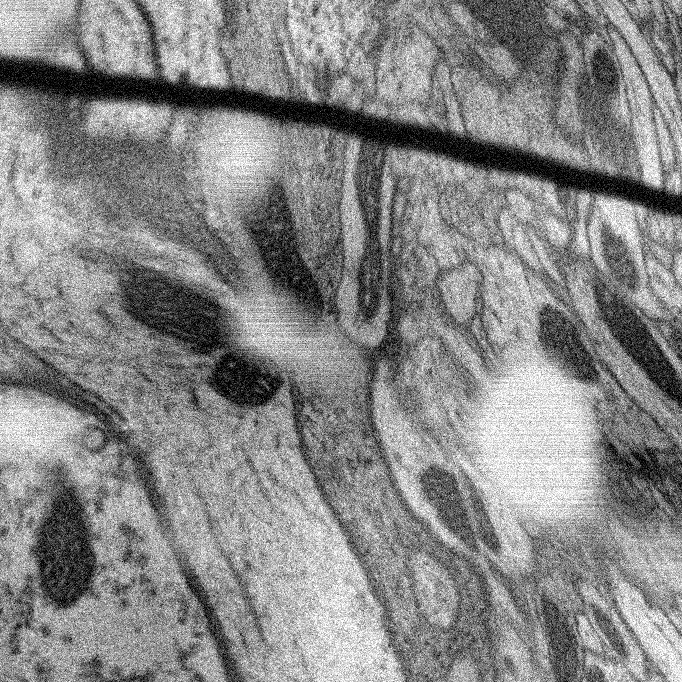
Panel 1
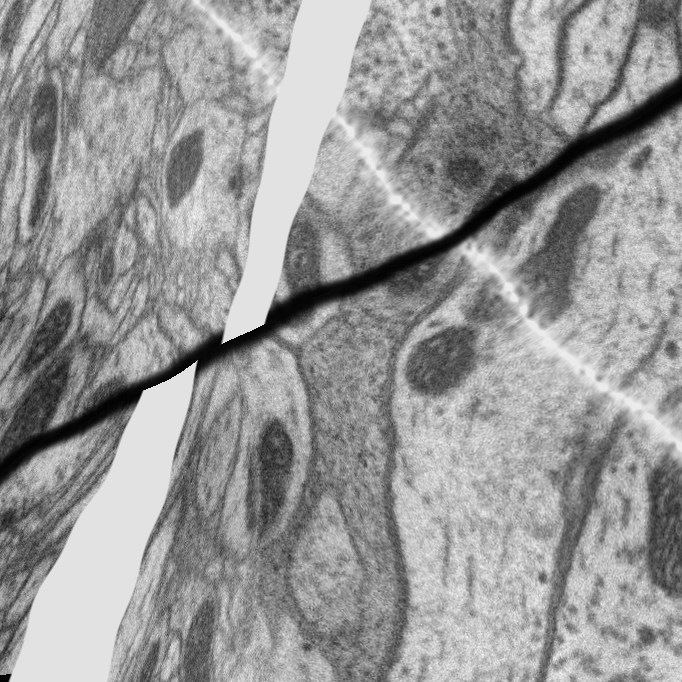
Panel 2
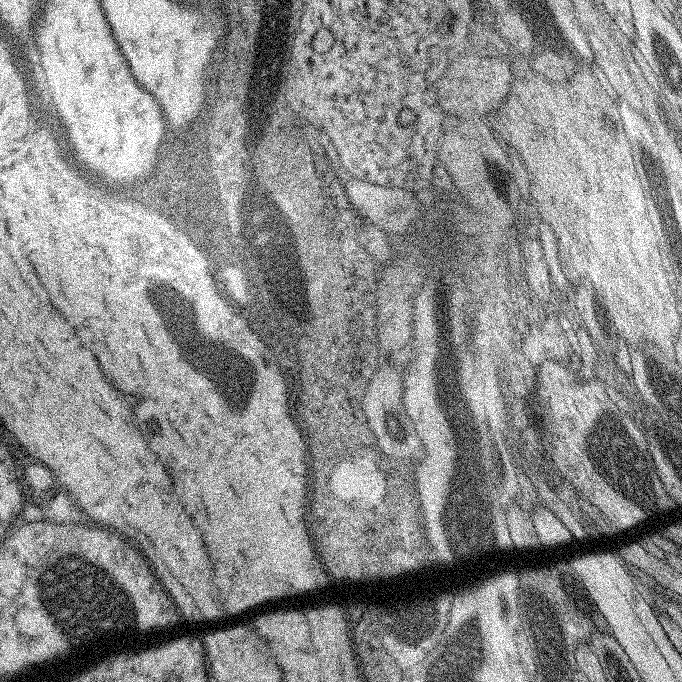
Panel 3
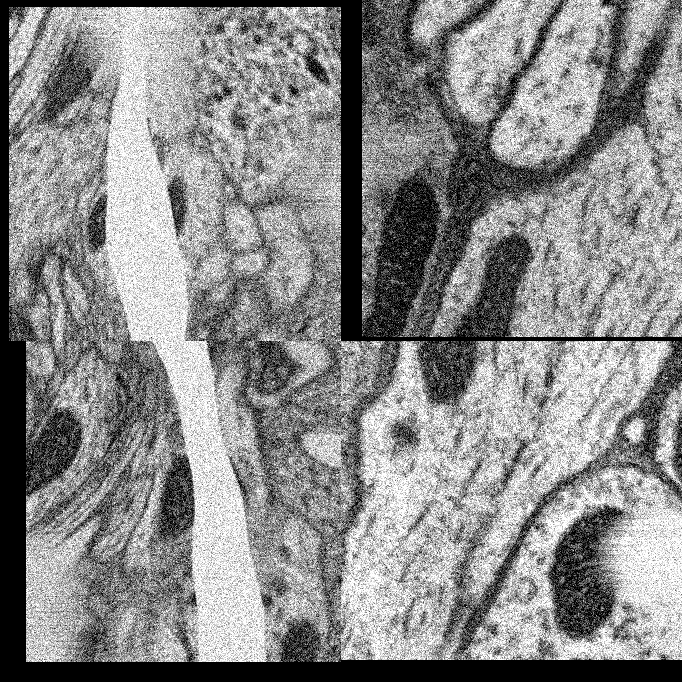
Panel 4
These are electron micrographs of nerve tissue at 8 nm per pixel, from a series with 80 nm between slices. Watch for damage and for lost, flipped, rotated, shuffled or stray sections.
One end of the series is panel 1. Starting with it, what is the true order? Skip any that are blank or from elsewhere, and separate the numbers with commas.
1, 2, 4, 3

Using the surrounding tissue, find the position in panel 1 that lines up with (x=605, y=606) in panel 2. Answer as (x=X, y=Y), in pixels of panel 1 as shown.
(x=137, y=602)

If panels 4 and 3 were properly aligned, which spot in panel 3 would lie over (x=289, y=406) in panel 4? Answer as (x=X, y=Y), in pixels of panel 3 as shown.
(x=387, y=448)

